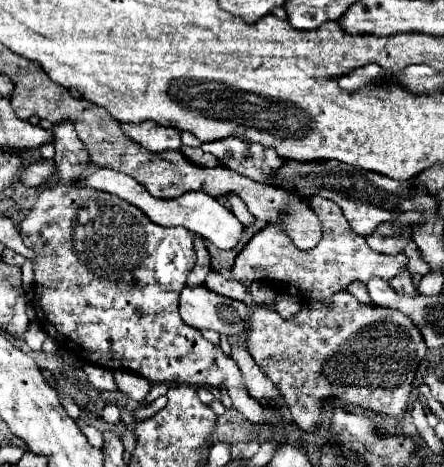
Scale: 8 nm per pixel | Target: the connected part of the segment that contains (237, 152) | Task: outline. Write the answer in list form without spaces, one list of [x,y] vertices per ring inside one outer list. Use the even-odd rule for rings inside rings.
[[[234,137],[202,143],[200,149],[218,157],[222,165],[258,183],[272,183],[270,175],[282,165],[282,159],[276,155],[276,151],[264,149],[258,143],[246,143]]]

